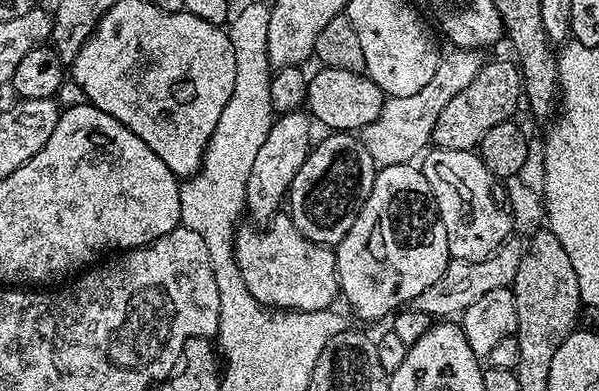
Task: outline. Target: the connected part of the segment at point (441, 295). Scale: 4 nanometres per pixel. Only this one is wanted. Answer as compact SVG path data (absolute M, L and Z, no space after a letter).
M513 242L502 243L494 255L489 255L486 259L479 261L450 258L447 269L443 269L443 277L439 277L435 285L423 289L423 293L419 293L419 297L413 299L411 306L419 309L419 313L427 313L434 320L445 321L450 317L460 316L461 312L470 307L473 302L479 301L483 293L491 293L491 289L509 287L523 254L522 244Z

